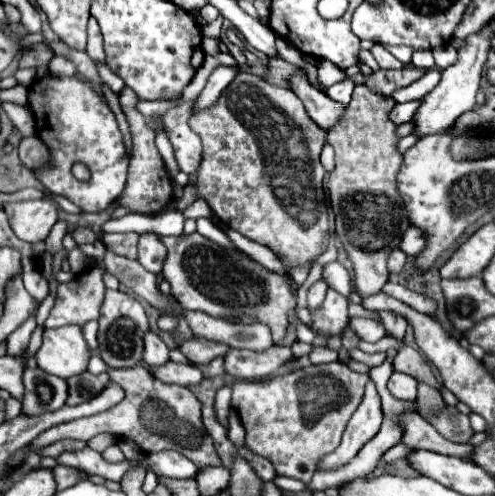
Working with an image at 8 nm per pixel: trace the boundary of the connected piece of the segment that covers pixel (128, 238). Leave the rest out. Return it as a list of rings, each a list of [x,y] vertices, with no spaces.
[[[135,232],[127,233],[106,233],[103,234],[103,244],[113,250],[115,254],[129,254],[129,258],[137,256],[137,242],[139,242],[139,234]]]

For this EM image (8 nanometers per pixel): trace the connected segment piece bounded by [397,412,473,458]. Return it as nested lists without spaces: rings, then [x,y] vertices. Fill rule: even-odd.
[[[417,412],[401,414],[397,424],[403,430],[401,442],[411,448],[425,448],[437,454],[459,456],[459,458],[469,458],[469,454],[473,452],[473,446],[469,444],[455,444],[449,442],[447,438],[441,438],[441,434],[437,434],[437,430],[433,430],[433,426],[429,426],[429,422],[423,420]]]

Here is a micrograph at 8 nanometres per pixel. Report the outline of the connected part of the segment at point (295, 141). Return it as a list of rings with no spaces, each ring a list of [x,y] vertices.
[[[239,72],[213,106],[195,112],[189,118],[189,126],[195,134],[199,134],[203,154],[201,166],[189,176],[183,196],[175,202],[177,210],[185,210],[193,200],[203,198],[223,224],[273,250],[285,266],[311,264],[325,252],[329,224],[323,190],[325,168],[319,162],[325,132],[315,126],[303,102],[291,88],[279,88],[259,76]]]

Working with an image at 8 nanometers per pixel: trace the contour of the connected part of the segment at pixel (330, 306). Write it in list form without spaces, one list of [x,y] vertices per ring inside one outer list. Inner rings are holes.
[[[329,288],[323,306],[311,312],[311,316],[313,316],[311,330],[315,334],[341,336],[347,326],[347,298]]]

